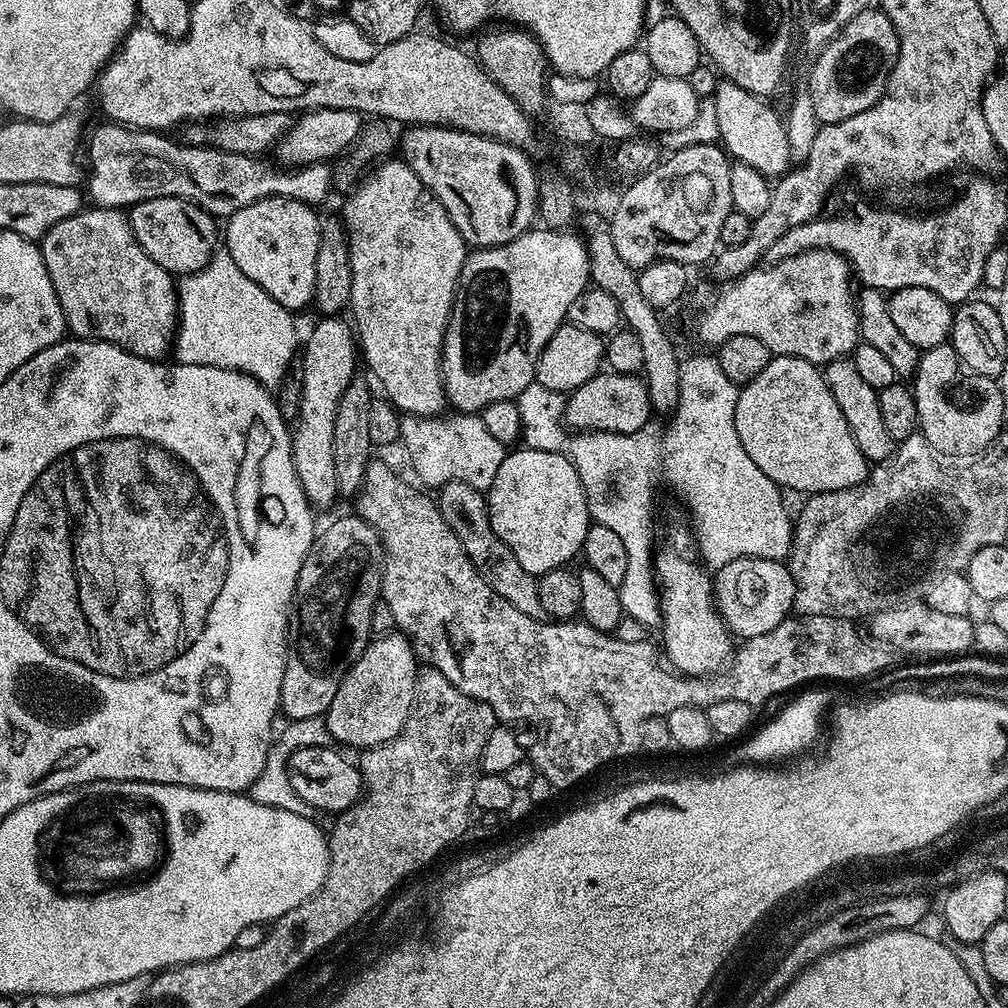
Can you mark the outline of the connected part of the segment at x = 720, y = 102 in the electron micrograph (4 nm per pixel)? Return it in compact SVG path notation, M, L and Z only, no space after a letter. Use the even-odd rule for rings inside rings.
M721 79L716 85L714 108L718 110L719 143L724 151L735 163L752 166L763 176L779 178L789 171L793 158L781 113L776 113L768 104L771 103L750 95L729 80Z

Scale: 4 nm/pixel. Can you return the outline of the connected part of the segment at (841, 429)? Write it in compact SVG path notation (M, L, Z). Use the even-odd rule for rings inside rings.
M773 355L766 370L740 388L734 426L738 430L738 438L742 438L742 450L746 450L754 466L758 466L758 470L779 484L781 489L793 488L803 494L837 492L858 486L868 477L870 462L862 450L858 450L858 442L854 442L854 434L850 434L850 426L846 426L842 410L838 410L838 402L834 402L834 394L830 394L826 386L823 371L802 358Z

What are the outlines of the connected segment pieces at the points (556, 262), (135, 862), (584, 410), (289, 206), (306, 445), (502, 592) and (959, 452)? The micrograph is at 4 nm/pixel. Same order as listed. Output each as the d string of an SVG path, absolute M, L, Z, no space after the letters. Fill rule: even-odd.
M536 226L502 246L475 249L465 259L460 275L460 293L455 302L452 303L452 317L448 319L448 329L444 335L444 359L442 361L444 365L444 394L447 403L451 407L453 404L456 407L453 409L457 413L479 414L492 402L516 400L522 394L522 390L526 390L526 386L530 386L535 381L538 358L542 354L542 350L546 350L546 342L550 342L550 338L554 338L556 331L567 321L570 302L574 302L574 298L578 298L578 294L582 294L590 284L592 267L588 261L588 245L575 231L573 232L572 230L556 231L543 226Z
M95 780L89 784L80 784L76 788L63 788L61 793L68 799L66 806L36 832L36 876L44 883L44 888L52 892L52 896L60 896L60 900L109 900L112 896L132 896L132 892L144 892L144 888L152 888L164 871L168 869L168 860L172 860L174 849L172 849L172 828L168 828L168 812L160 805L160 800L152 800L147 796L144 787L146 782L141 780L135 782L121 782L119 780Z
M601 370L590 382L567 393L564 401L564 423L576 432L613 432L634 434L653 419L648 387L639 375L627 376L621 372Z
M271 196L265 200L254 202L250 206L246 206L242 210L238 210L234 215L227 217L228 236L226 232L226 251L230 254L230 258L234 258L234 262L238 262L238 267L242 269L242 274L246 274L246 278L250 278L250 282L258 282L258 286L262 286L262 290L266 290L266 294L270 294L270 298L274 298L274 302L281 304L283 308L289 310L297 310L296 308L304 308L313 303L314 300L314 282L316 275L314 274L314 262L318 262L318 242L320 241L320 221L321 217L316 216L317 209L310 204L303 204L297 200L291 200L285 196Z
M340 316L320 318L308 336L308 345L302 348L304 372L299 373L302 406L300 417L294 421L292 457L302 490L313 509L328 508L340 496L338 473L334 470L334 418L338 418L338 404L358 372L358 340L353 325L345 320Z
M450 482L439 489L438 503L442 518L446 518L458 542L462 542L470 562L480 571L480 577L502 598L506 598L514 607L522 610L522 614L535 620L544 620L542 598L538 598L537 577L522 570L510 546L506 546L506 542L502 542L498 534L494 534L488 517L488 502L485 493L474 486L466 486L466 482Z
M951 343L921 351L911 390L918 402L919 435L924 436L933 453L941 457L979 455L995 444L1005 431L1006 406L1002 402L999 383L991 376L969 372Z

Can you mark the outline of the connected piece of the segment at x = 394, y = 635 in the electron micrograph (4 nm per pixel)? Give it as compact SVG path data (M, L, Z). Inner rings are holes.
M396 630L387 635L377 635L366 646L366 650L358 658L358 662L354 662L351 670L345 672L342 686L338 686L338 694L334 694L334 702L330 702L326 719L333 741L337 745L345 744L345 746L340 745L345 749L363 750L376 748L395 738L403 730L404 723L408 721L408 715L416 697L417 671L416 652L412 648L412 641L407 636Z

